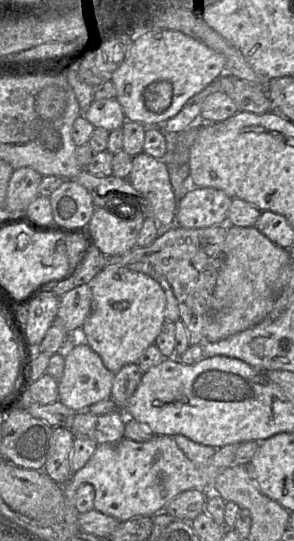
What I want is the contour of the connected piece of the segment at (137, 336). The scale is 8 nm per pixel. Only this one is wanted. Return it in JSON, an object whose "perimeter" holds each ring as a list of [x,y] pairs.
{"perimeter":[[[106,264],[88,285],[92,292],[92,312],[80,328],[79,341],[86,342],[100,356],[105,367],[115,374],[127,364],[137,364],[144,351],[155,345],[157,336],[167,322],[165,293],[150,276],[116,264]]]}

